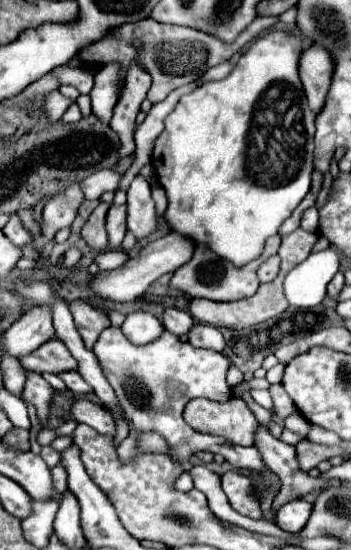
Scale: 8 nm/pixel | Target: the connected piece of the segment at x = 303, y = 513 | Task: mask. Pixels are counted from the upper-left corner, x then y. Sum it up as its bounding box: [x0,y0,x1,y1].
[276,500,312,534]

